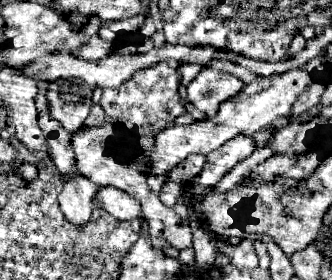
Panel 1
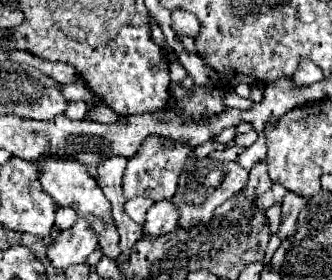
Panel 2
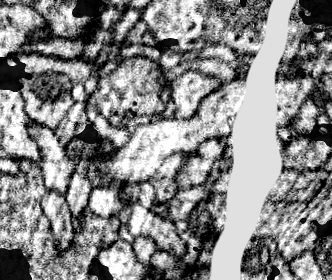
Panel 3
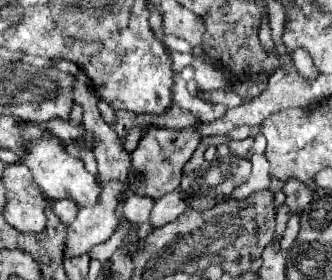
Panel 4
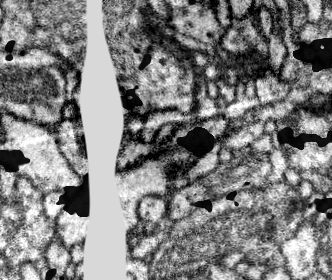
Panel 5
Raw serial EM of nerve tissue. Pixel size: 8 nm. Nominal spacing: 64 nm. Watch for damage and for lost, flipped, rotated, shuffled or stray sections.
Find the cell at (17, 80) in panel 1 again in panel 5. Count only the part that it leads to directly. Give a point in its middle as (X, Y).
(34, 150)

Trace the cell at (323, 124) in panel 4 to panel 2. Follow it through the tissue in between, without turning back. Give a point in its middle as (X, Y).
(317, 139)

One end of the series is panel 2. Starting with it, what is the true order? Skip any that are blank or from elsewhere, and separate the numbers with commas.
2, 4, 5, 3, 1

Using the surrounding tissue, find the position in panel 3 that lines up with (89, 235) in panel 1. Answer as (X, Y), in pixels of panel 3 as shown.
(71, 232)

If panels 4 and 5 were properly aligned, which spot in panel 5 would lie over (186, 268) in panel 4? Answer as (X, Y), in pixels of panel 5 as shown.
(193, 268)

